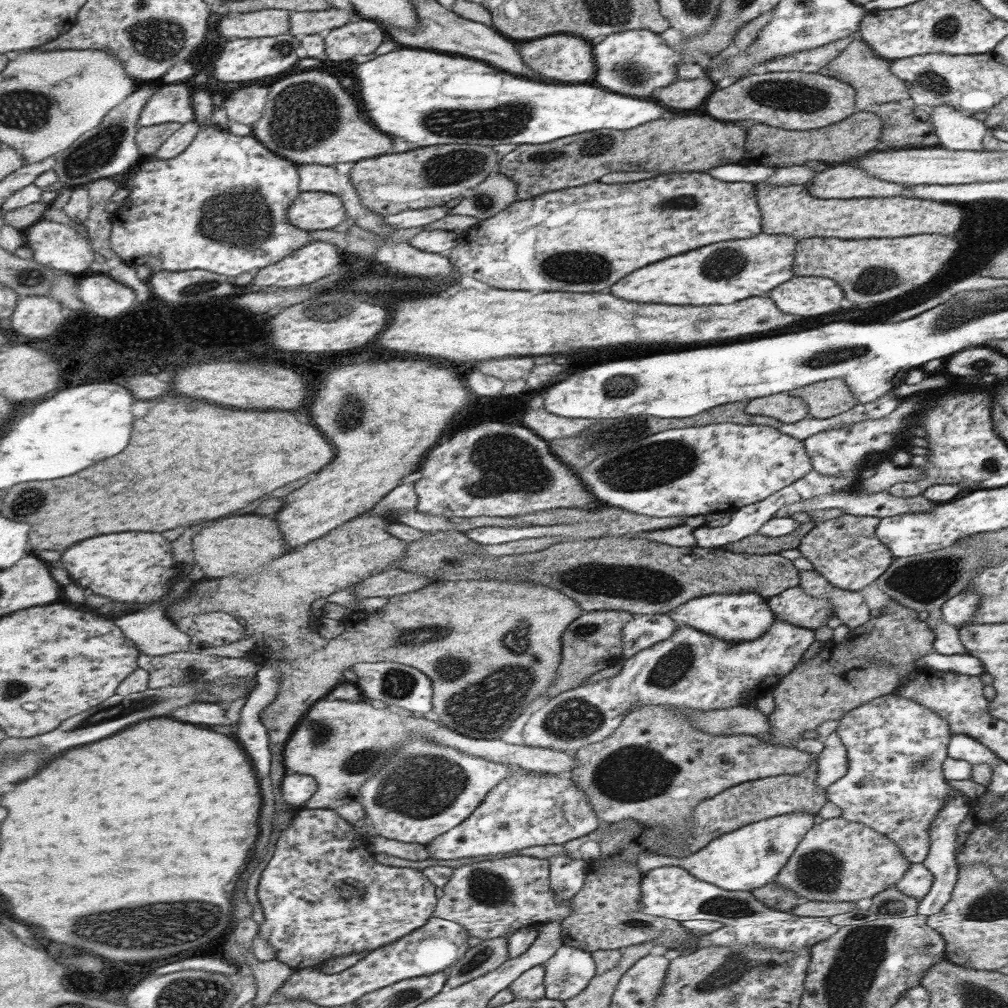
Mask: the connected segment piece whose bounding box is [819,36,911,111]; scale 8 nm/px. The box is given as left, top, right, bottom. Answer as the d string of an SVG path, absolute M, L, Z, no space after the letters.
M860 36L855 37L852 44L848 45L826 68L820 69L819 73L837 77L840 81L855 87L855 102L860 111L872 104L898 103L904 98L911 98L910 86L894 73L891 61L877 55Z

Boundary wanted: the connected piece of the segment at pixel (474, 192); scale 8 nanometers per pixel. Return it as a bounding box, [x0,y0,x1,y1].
[448,174,516,221]

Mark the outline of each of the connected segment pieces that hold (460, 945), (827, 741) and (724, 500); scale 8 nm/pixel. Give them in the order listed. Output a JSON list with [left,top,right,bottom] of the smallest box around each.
[[278,919,470,1006],[817,731,848,789],[579,423,814,517]]

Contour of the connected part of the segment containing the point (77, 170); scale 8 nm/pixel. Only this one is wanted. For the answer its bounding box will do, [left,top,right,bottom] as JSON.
[55,81,162,187]

